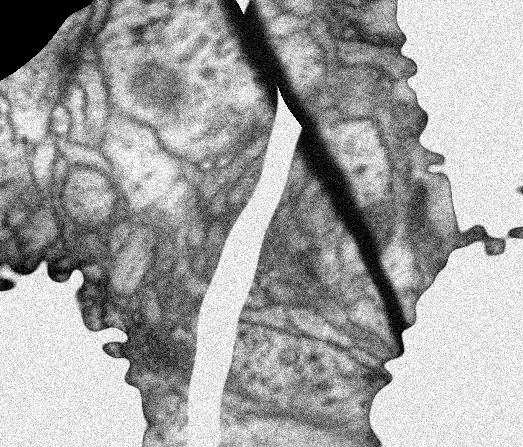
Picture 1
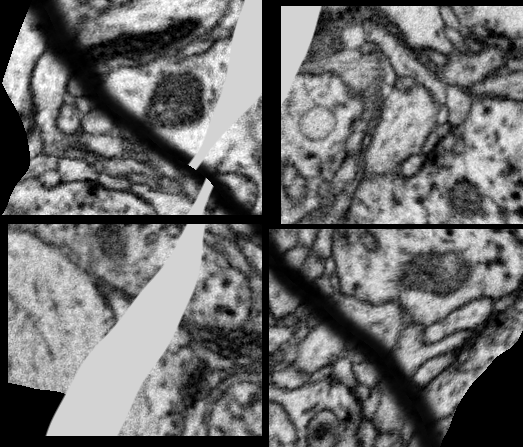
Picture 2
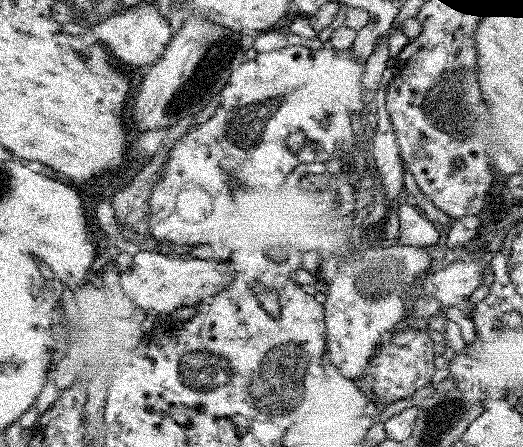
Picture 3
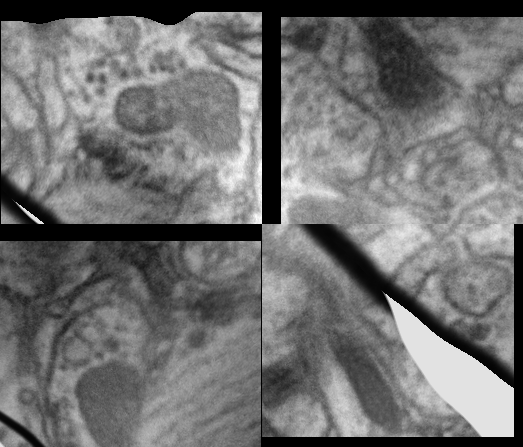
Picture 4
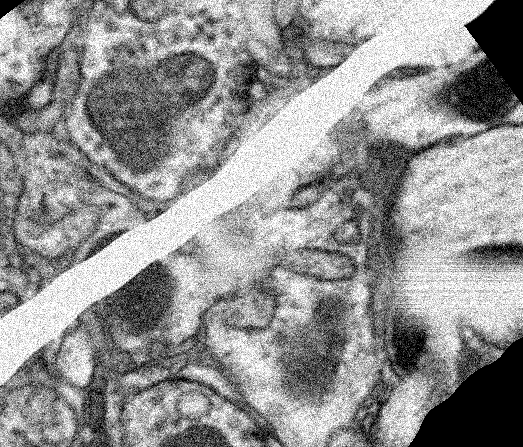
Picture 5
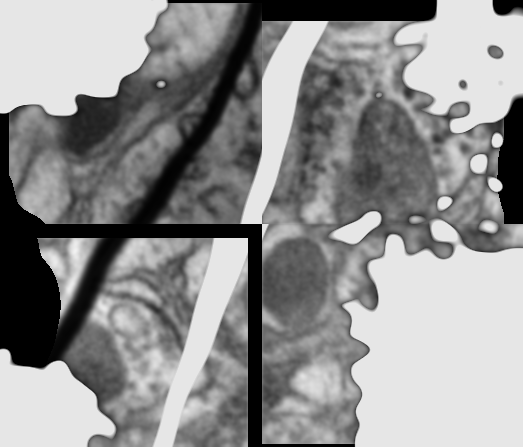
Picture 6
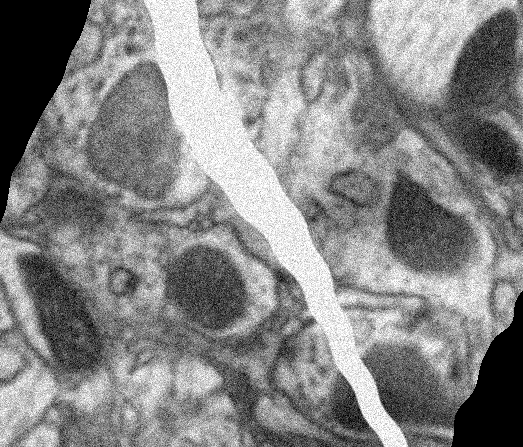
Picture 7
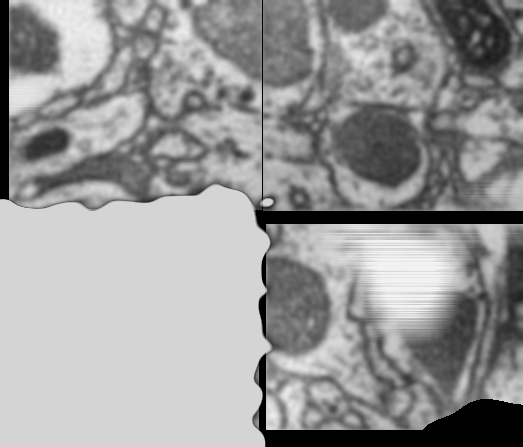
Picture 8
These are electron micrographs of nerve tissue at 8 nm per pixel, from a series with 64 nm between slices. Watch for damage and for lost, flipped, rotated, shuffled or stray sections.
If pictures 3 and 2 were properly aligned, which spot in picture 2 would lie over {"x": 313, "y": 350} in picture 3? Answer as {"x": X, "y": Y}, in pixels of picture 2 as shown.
{"x": 389, "y": 293}

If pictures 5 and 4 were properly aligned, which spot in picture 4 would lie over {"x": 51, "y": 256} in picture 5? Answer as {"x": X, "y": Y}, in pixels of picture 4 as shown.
{"x": 362, "y": 176}

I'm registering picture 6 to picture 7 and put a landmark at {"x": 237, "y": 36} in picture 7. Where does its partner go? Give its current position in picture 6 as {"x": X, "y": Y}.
{"x": 338, "y": 83}

